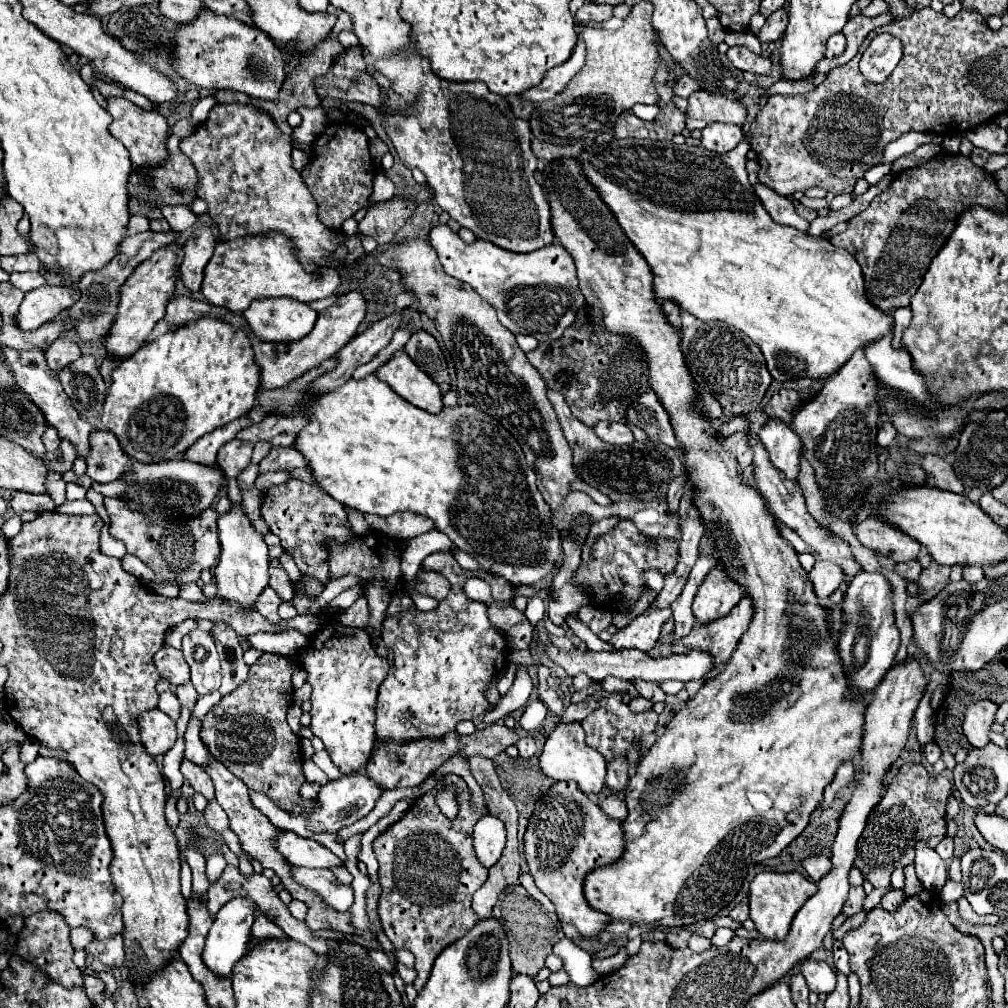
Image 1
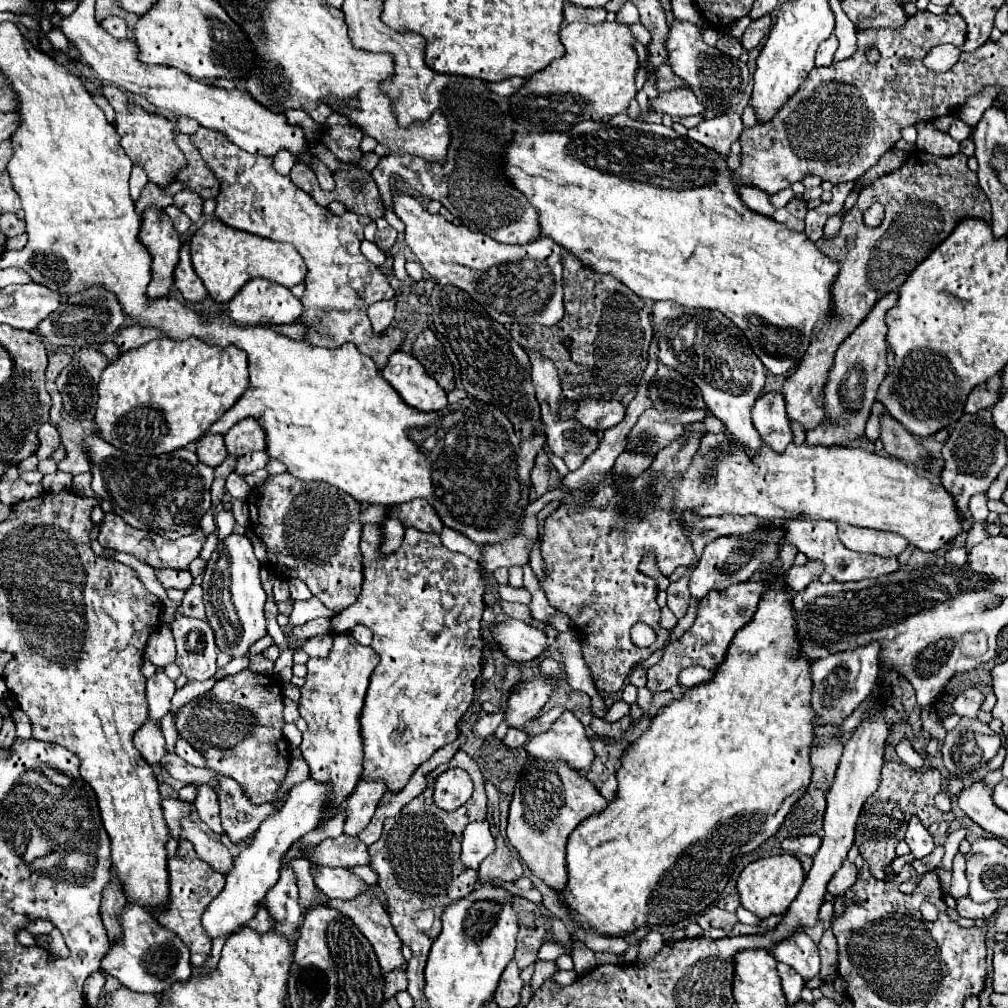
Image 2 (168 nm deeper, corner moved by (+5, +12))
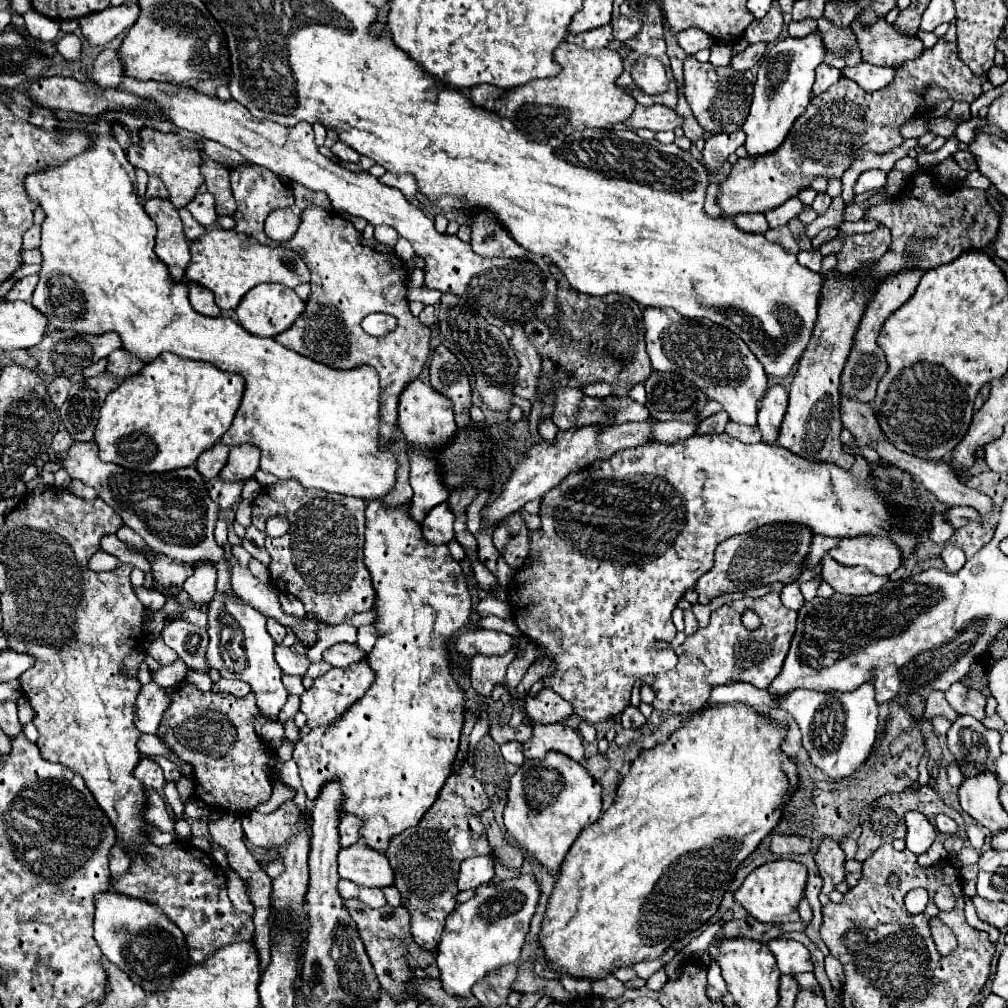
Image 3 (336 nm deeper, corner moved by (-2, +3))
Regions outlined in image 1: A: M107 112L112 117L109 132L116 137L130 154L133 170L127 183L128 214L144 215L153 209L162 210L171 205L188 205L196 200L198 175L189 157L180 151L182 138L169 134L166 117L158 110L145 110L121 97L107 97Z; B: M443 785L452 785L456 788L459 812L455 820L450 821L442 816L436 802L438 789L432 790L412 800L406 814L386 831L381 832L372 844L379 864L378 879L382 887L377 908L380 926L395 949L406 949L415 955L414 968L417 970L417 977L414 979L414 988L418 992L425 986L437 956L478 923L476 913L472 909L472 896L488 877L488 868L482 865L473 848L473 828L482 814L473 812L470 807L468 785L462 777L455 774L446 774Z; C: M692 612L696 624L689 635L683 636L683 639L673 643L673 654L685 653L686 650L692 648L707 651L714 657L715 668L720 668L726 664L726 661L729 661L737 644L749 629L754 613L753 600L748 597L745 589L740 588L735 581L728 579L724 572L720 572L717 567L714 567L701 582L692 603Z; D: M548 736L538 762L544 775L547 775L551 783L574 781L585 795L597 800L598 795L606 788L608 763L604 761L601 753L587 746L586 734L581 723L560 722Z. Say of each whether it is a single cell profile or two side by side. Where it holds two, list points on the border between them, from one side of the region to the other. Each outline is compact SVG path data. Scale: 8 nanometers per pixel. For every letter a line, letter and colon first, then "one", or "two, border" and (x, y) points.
A: two, border (169, 134), (165, 141), (167, 155), (159, 164), (133, 168)
B: one
C: two, border (747, 596), (725, 616), (710, 623), (696, 624)
D: one

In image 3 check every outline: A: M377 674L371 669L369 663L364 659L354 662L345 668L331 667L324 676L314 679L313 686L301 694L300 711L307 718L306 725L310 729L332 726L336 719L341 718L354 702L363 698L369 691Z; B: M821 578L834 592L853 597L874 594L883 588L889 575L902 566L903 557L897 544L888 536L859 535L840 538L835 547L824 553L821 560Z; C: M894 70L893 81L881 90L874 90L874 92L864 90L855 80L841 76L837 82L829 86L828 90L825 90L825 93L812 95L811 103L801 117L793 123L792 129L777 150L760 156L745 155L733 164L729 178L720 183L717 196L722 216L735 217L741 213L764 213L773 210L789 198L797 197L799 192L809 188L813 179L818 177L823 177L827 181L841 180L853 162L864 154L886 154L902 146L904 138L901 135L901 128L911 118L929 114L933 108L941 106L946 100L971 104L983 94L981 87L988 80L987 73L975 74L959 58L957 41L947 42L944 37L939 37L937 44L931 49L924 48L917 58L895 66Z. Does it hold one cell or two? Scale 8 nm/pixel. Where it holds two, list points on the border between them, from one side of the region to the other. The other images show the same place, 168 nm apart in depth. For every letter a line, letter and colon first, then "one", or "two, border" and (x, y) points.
A: one
B: two, border (826, 552), (844, 565), (864, 566), (874, 573), (887, 577)
C: one

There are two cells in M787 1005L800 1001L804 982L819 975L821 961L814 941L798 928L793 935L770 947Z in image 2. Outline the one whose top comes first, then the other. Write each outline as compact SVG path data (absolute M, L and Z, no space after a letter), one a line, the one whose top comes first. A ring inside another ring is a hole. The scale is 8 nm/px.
M800 928L770 947L770 952L776 962L790 965L805 981L819 975L821 961L817 945Z
M777 962L777 973L787 1005L794 1005L794 1003L801 999L802 988L805 987L804 978L794 968L791 968L790 965L780 962Z

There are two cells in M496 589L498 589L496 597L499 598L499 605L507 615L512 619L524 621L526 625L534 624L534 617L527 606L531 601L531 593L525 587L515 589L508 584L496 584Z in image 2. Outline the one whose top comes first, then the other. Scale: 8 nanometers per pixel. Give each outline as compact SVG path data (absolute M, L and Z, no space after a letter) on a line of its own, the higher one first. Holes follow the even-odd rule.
M496 584L496 589L498 589L496 597L499 600L503 599L503 601L521 603L522 605L529 605L531 601L531 593L523 586L520 589L515 589L508 584Z
M499 600L499 605L501 609L509 615L512 619L518 619L524 621L526 625L533 625L535 620L530 613L530 608L527 605L522 605L521 603L509 602Z

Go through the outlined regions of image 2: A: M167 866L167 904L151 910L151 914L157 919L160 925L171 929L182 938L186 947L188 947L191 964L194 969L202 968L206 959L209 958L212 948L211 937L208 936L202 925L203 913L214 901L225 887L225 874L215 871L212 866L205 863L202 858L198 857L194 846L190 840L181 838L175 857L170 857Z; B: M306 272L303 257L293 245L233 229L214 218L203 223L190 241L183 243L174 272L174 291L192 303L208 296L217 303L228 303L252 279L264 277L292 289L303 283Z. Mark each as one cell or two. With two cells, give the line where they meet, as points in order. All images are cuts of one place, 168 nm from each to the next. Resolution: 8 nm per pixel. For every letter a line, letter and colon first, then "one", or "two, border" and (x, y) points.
A: one
B: two, border (189, 242), (190, 264), (209, 295)

